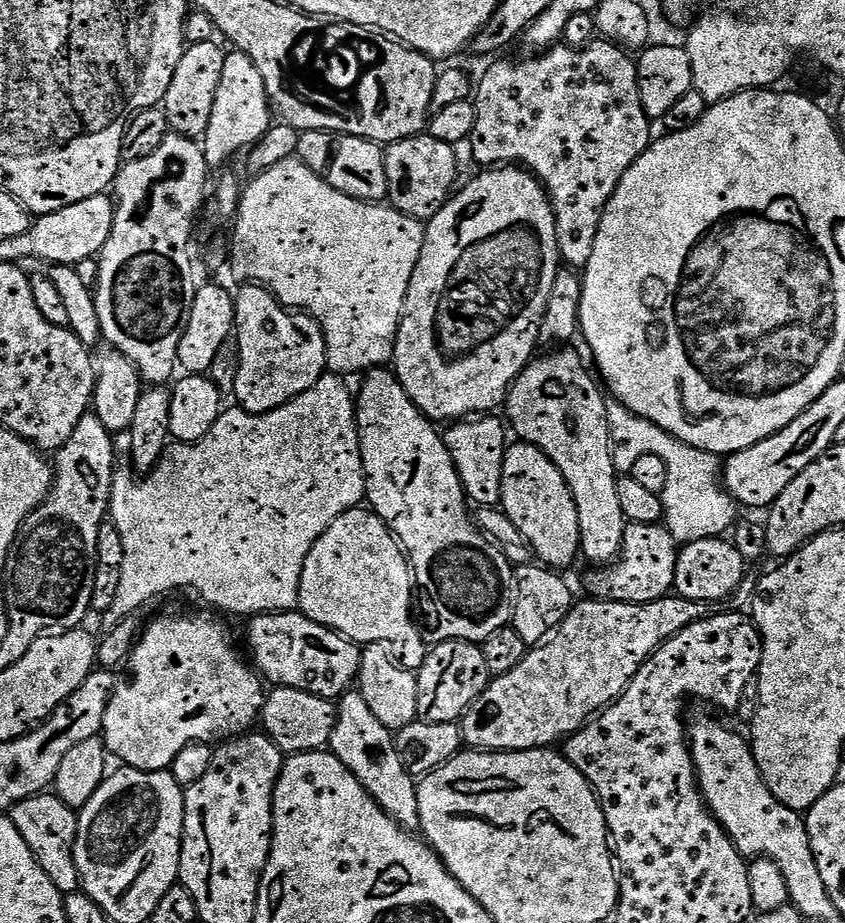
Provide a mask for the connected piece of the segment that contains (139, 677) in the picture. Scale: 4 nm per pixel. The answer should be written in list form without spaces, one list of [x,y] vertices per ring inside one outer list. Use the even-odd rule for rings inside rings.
[[[208,616],[158,617],[141,631],[126,661],[132,677],[125,684],[117,683],[115,692],[108,698],[102,733],[105,749],[115,759],[117,756],[121,765],[143,772],[163,772],[171,769],[174,758],[186,746],[215,745],[245,735],[251,729],[248,727],[261,719],[266,699],[261,673],[245,660],[232,649],[228,628],[220,620]]]

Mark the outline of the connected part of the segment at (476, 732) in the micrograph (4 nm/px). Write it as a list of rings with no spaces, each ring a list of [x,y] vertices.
[[[669,594],[649,604],[623,604],[617,600],[583,599],[584,600],[577,599],[575,603],[573,603],[567,618],[564,619],[563,623],[556,629],[551,639],[539,646],[533,647],[514,670],[495,677],[495,679],[489,683],[488,689],[485,690],[484,693],[476,699],[476,703],[468,709],[466,715],[463,717],[462,727],[464,729],[464,742],[469,749],[483,750],[485,752],[525,752],[531,748],[546,748],[559,745],[561,742],[567,740],[568,737],[579,732],[593,717],[603,712],[605,708],[611,706],[611,704],[628,689],[630,682],[638,674],[638,670],[654,655],[657,648],[661,648],[667,640],[674,638],[679,632],[686,630],[691,624],[699,620],[705,620],[708,616],[713,615],[714,612],[711,603],[701,602],[699,600],[687,600],[685,596],[679,594]]]

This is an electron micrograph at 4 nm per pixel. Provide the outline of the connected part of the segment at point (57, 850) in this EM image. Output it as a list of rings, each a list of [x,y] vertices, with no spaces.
[[[41,794],[15,804],[10,815],[18,834],[22,834],[26,846],[30,846],[30,850],[36,855],[36,861],[40,863],[42,870],[46,870],[56,889],[62,894],[77,891],[81,887],[80,871],[76,865],[76,837],[80,835],[80,822],[73,808],[62,803],[55,794]]]

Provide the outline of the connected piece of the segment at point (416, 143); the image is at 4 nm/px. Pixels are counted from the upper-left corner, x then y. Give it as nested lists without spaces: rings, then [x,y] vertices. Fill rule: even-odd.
[[[430,134],[411,136],[399,140],[397,144],[387,145],[384,148],[384,161],[388,178],[387,199],[391,207],[405,212],[407,216],[414,216],[421,222],[431,220],[433,214],[448,203],[457,187],[456,152],[453,145]]]

